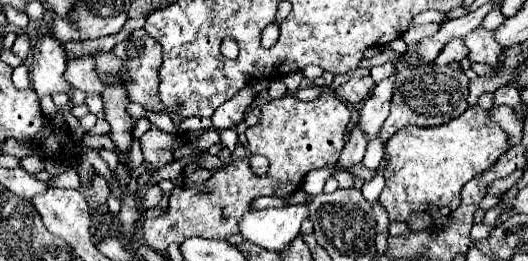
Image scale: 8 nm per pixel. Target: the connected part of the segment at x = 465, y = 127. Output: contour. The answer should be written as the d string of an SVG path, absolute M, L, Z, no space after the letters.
M471 106L459 118L451 120L449 124L441 124L437 128L403 128L401 132L389 138L385 148L389 154L389 162L385 166L387 182L379 196L379 202L389 212L389 220L407 222L411 212L425 210L425 206L449 206L451 210L455 210L461 200L459 198L461 188L477 174L483 174L485 170L493 168L499 156L511 148L511 142L509 134L489 118L487 110L483 110L481 106Z

